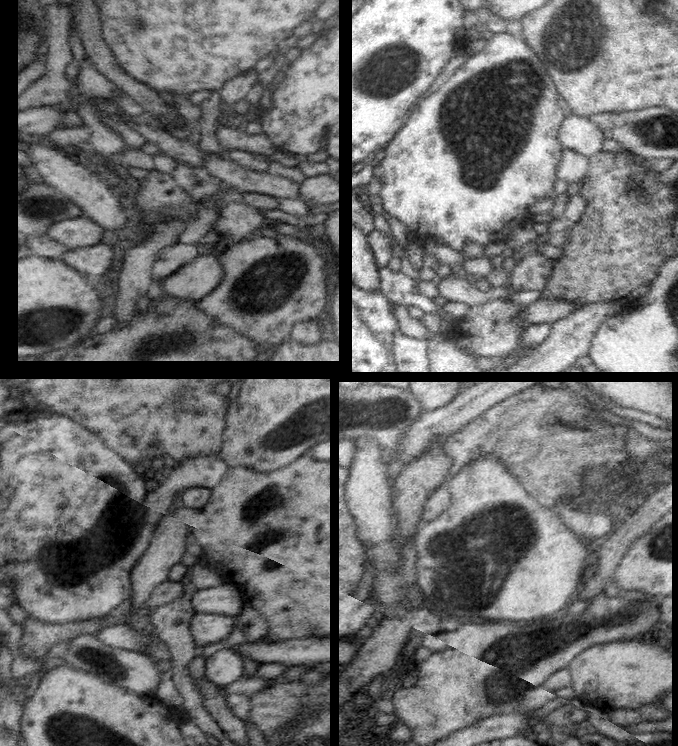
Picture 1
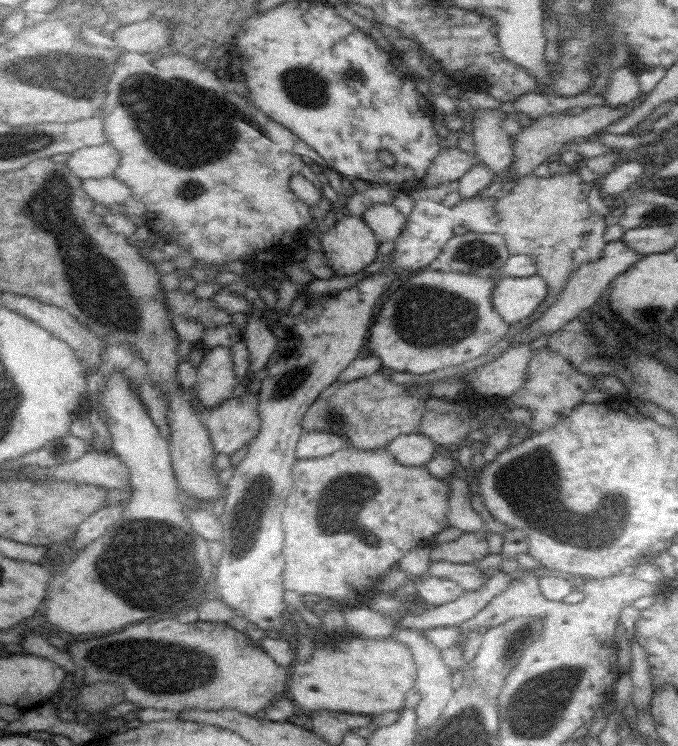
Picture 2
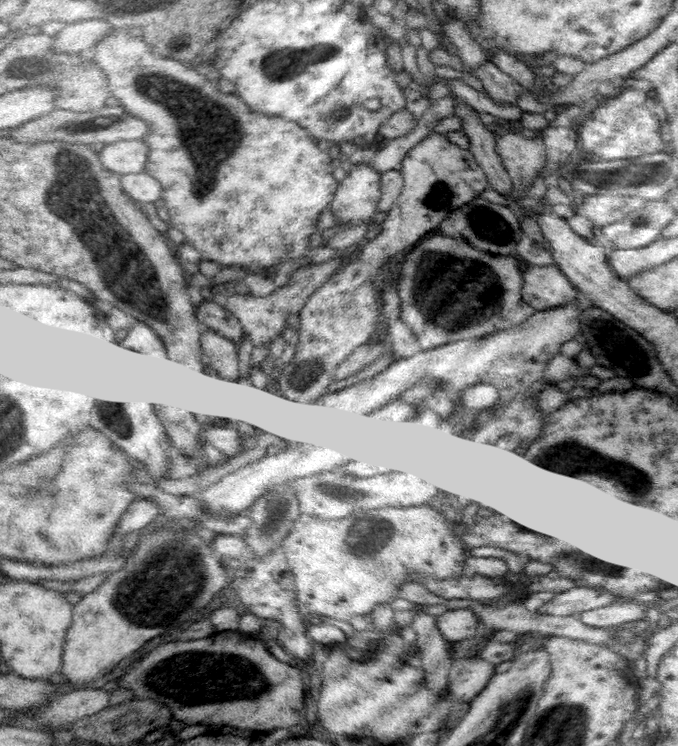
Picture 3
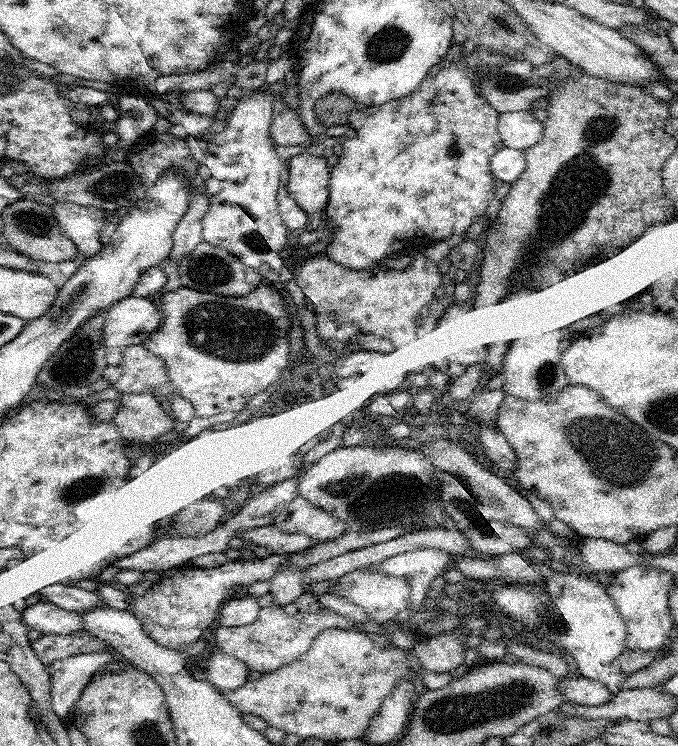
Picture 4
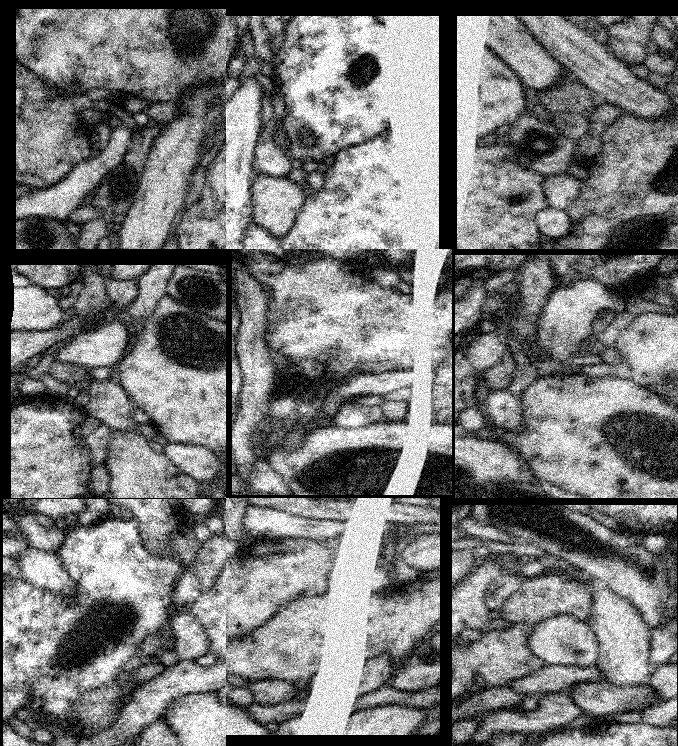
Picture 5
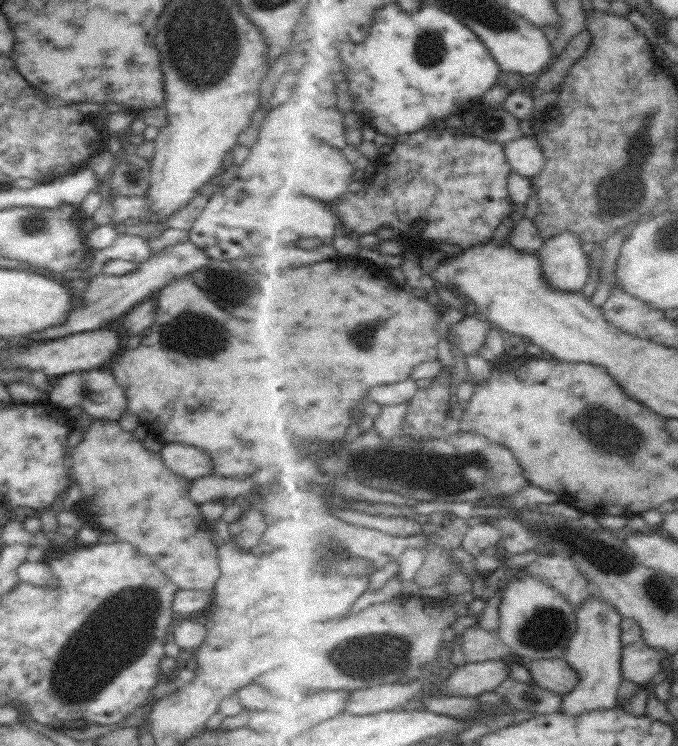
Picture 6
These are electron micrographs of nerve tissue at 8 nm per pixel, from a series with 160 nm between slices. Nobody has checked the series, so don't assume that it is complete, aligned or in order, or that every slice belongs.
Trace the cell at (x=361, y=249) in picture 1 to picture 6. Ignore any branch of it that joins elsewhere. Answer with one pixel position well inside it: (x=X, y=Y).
(x=322, y=172)

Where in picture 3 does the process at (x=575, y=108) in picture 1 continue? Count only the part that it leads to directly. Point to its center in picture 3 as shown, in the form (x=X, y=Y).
(x=28, y=62)

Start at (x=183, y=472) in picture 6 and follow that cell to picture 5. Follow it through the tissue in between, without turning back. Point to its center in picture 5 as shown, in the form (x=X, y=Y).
(x=198, y=463)

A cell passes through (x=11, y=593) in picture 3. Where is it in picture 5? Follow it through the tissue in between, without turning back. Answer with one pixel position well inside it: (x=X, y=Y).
(x=665, y=643)

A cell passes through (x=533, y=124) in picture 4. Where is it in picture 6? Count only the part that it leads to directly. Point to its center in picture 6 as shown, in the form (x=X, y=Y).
(x=524, y=155)

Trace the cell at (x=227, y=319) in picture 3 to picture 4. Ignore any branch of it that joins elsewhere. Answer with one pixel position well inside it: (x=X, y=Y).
(x=426, y=326)

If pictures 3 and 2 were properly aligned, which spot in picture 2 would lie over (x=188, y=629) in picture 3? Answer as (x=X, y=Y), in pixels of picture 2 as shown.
(x=162, y=615)

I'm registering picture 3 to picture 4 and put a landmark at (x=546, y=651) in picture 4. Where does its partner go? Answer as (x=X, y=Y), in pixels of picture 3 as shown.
(x=153, y=638)

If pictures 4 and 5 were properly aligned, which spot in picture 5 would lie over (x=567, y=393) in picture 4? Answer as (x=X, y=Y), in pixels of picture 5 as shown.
(x=605, y=394)

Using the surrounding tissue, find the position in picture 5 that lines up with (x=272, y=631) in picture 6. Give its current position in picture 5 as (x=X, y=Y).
(x=246, y=607)

